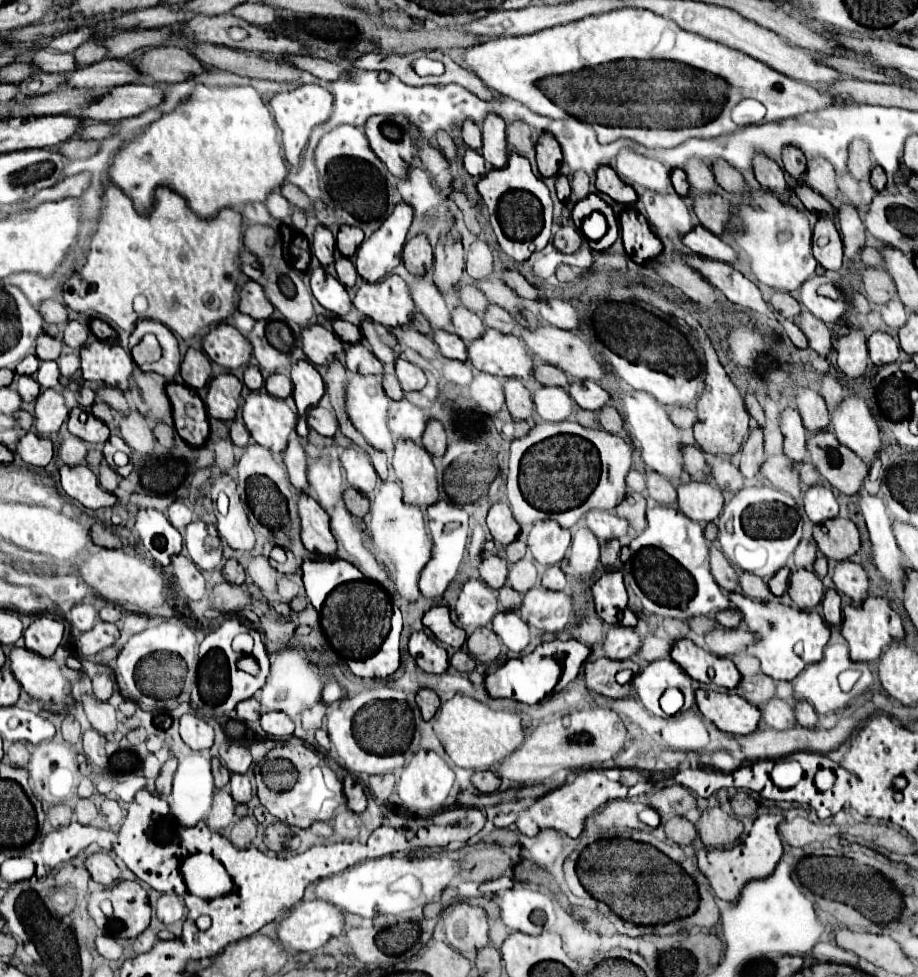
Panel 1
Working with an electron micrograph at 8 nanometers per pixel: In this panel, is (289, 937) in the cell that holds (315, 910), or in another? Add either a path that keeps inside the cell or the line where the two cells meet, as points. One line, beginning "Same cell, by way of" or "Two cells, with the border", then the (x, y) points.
Same cell, by way of (303, 924)

